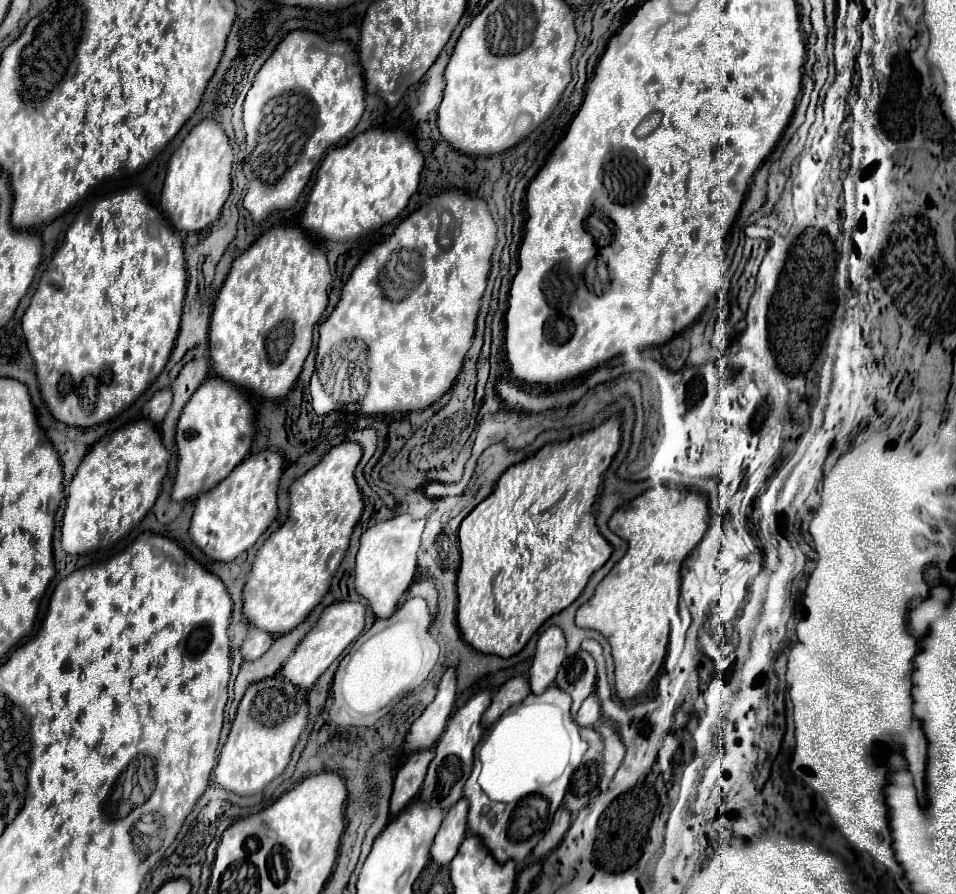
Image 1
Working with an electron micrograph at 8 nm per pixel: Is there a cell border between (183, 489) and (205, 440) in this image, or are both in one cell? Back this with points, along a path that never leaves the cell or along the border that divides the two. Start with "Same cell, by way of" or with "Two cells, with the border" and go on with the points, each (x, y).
Same cell, by way of (194, 475)

